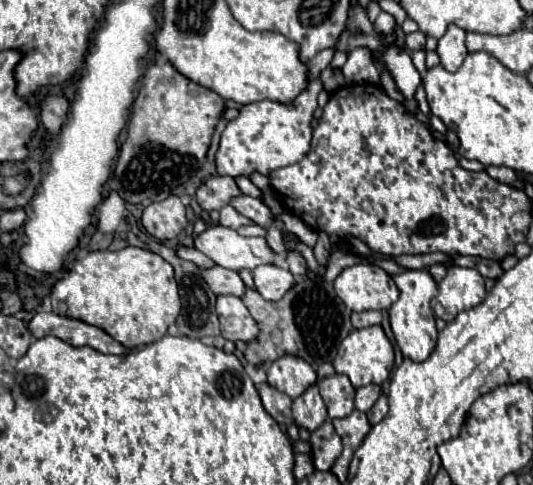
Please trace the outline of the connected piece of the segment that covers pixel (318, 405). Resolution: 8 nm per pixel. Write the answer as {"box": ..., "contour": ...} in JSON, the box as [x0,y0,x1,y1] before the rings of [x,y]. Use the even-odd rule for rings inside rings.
{"box":[293,386,327,432],"contour":[[[311,386],[305,394],[293,400],[293,420],[299,428],[309,432],[315,432],[327,420],[327,408],[317,386]]]}

